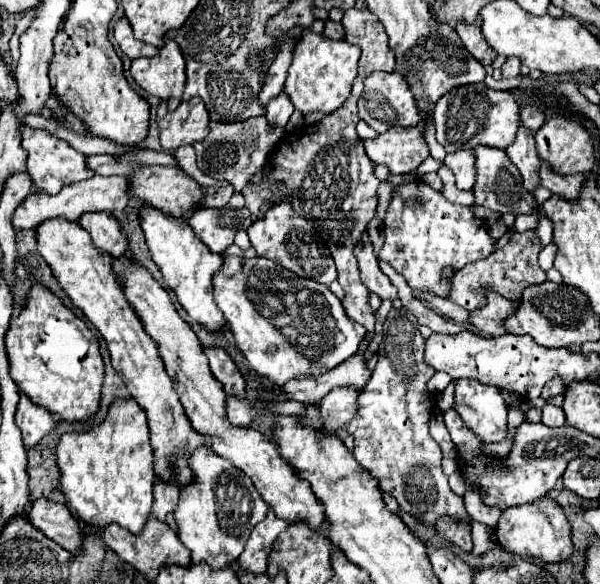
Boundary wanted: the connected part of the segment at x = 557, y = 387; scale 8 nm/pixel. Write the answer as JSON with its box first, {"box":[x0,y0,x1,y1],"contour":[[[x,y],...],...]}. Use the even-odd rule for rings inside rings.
{"box":[542,379,564,401],"contour":[[[552,379],[552,381],[548,381],[546,385],[544,385],[544,389],[542,389],[542,399],[544,401],[548,401],[548,399],[552,399],[552,397],[556,397],[556,395],[560,395],[560,393],[564,393],[564,385],[560,383],[560,379]]]}

